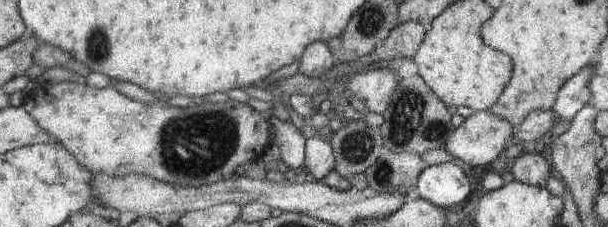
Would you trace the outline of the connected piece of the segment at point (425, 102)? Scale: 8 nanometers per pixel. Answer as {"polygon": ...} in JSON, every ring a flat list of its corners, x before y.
{"polygon":[[419,74,401,78,393,89,385,111,381,114,382,124,378,127,382,145,391,153,409,152,419,156,430,149,439,149,445,145,453,131,449,109,425,85]]}

